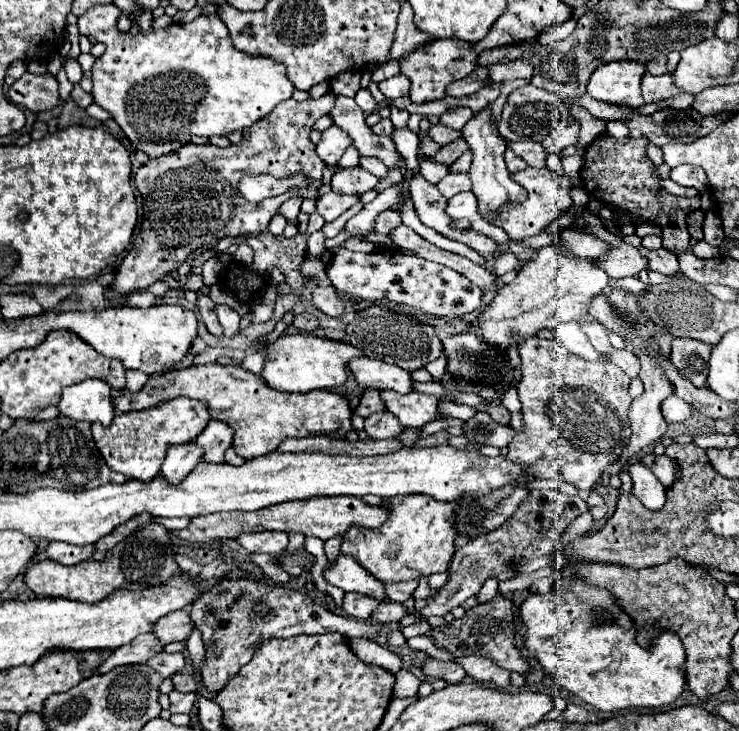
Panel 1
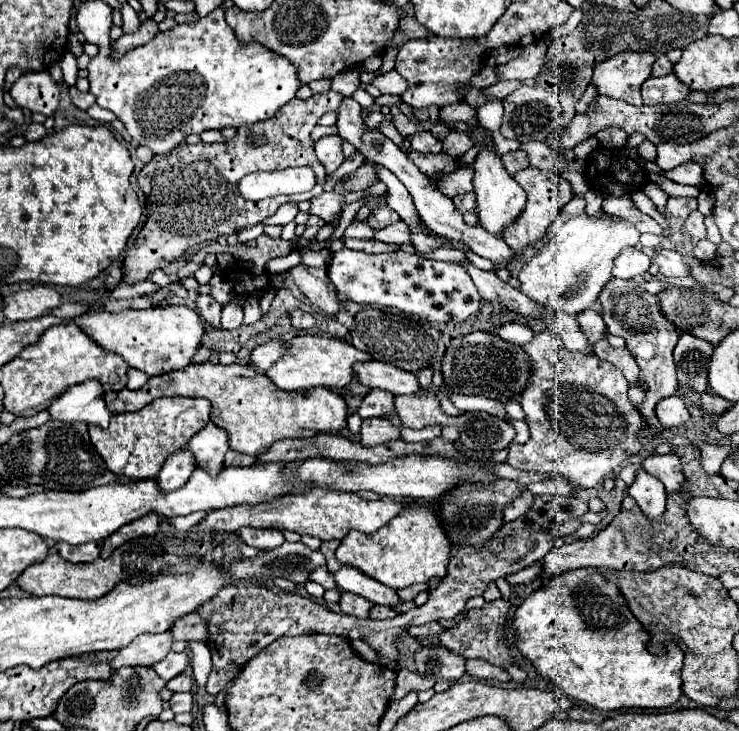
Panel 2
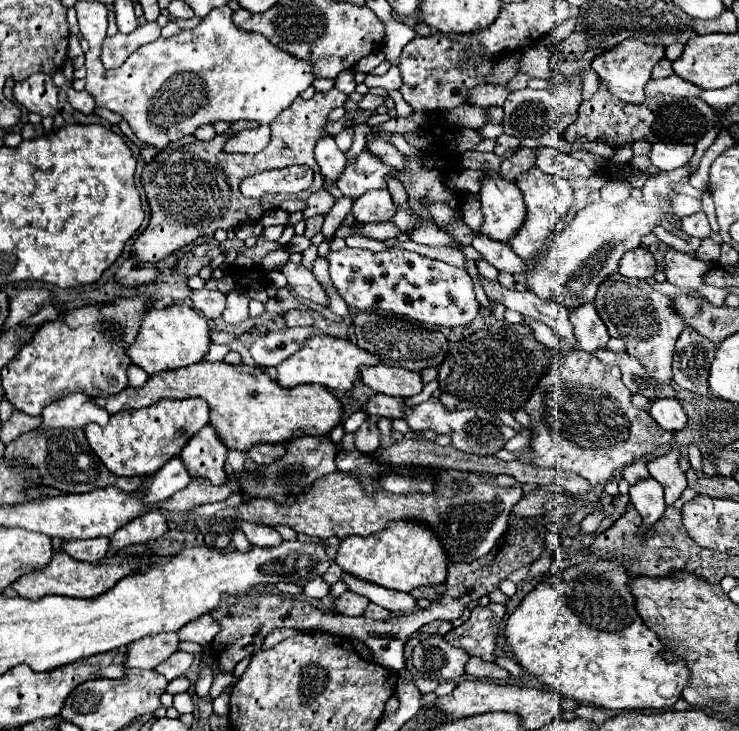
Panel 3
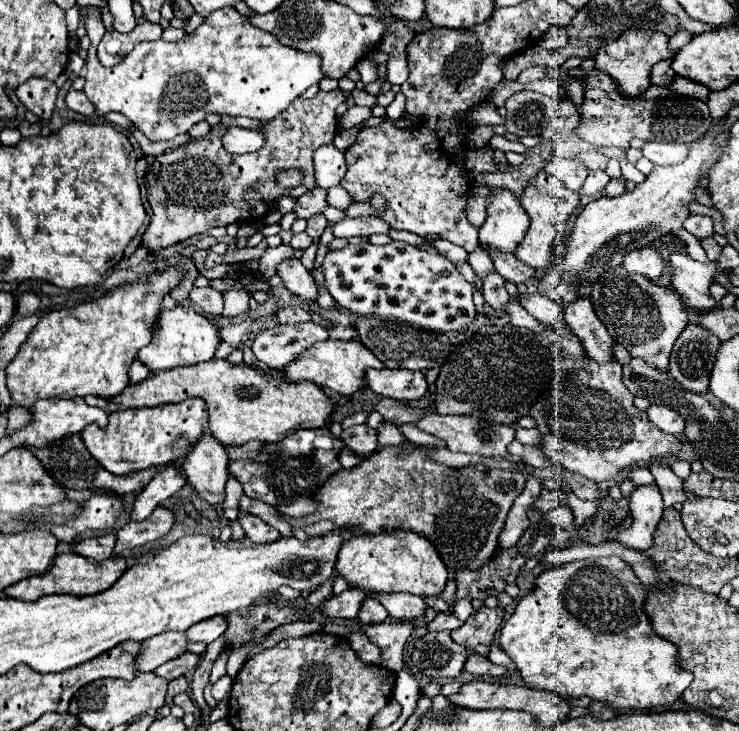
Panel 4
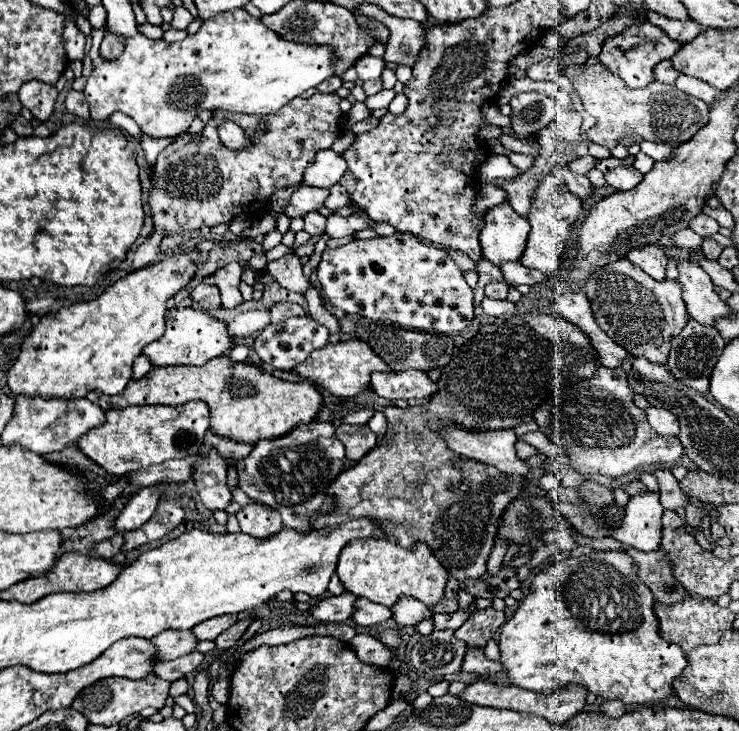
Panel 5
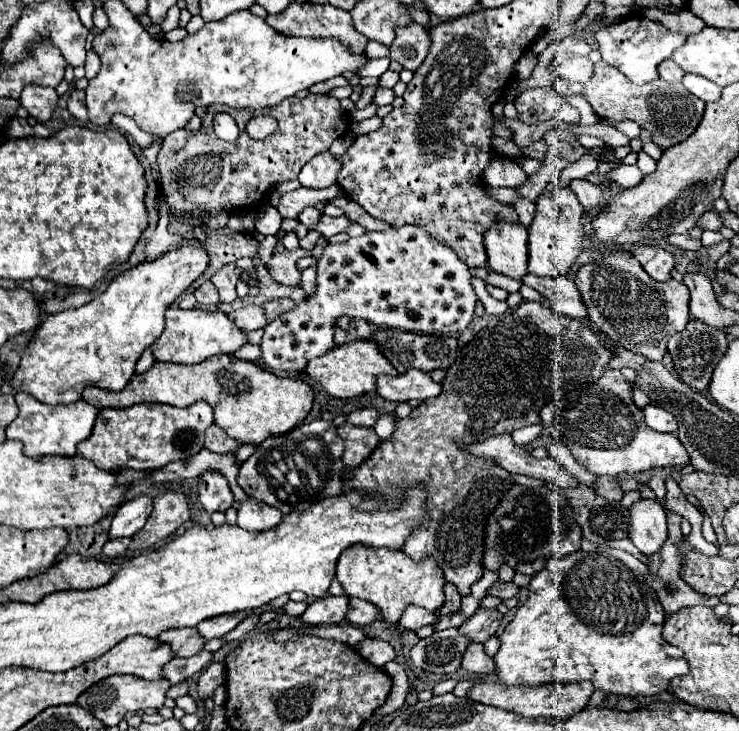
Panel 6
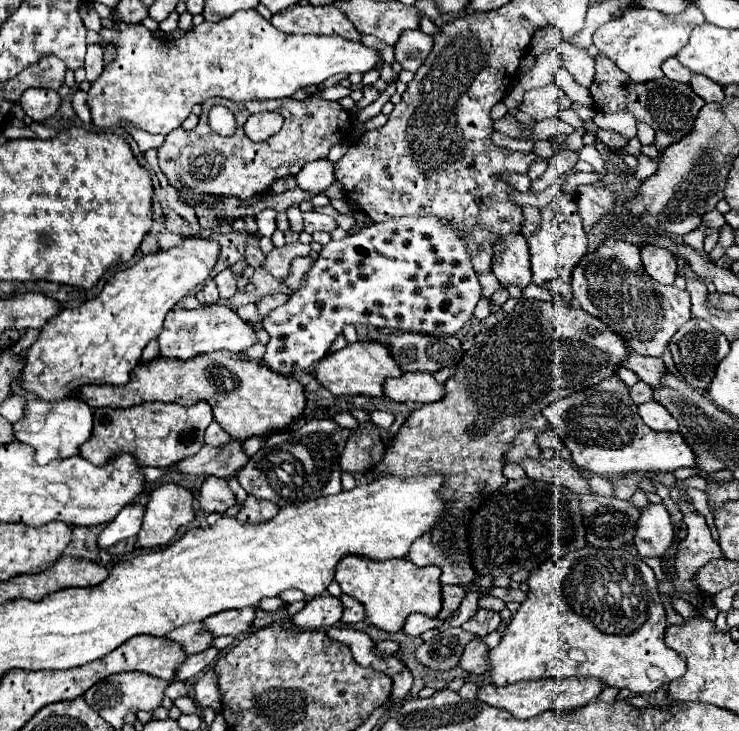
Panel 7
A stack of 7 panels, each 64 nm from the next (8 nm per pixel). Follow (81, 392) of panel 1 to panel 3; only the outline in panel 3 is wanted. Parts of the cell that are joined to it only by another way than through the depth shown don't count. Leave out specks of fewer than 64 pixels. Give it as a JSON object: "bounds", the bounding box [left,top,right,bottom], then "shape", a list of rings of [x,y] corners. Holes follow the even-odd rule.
{"bounds":[36,394,110,432],"shape":[[[68,394],[56,402],[50,402],[42,410],[42,424],[36,428],[38,432],[58,430],[58,428],[84,428],[94,422],[98,426],[106,426],[110,414],[90,402],[90,396],[84,394]]]}

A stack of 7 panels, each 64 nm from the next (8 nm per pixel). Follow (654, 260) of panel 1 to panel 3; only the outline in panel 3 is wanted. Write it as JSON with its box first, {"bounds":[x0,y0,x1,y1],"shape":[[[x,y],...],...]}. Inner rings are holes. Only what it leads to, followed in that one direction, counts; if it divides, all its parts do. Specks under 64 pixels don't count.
{"bounds":[664,250,712,298],"shape":[[[670,250],[664,256],[664,264],[666,264],[668,282],[672,282],[680,288],[686,288],[688,296],[704,298],[696,288],[704,286],[704,276],[710,272],[712,264],[702,262],[702,260],[688,256],[684,252],[676,252],[676,250]]]}

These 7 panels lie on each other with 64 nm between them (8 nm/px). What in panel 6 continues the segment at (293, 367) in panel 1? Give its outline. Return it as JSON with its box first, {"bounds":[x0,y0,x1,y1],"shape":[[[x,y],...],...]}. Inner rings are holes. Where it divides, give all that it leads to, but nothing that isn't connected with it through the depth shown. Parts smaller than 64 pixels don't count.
{"bounds":[304,340,398,398],"shape":[[[352,340],[342,346],[336,346],[324,356],[308,362],[308,368],[304,372],[316,382],[320,382],[324,390],[336,398],[354,398],[366,392],[376,392],[376,378],[380,374],[388,374],[388,376],[398,374],[396,368],[384,358],[380,348],[368,340]]]}

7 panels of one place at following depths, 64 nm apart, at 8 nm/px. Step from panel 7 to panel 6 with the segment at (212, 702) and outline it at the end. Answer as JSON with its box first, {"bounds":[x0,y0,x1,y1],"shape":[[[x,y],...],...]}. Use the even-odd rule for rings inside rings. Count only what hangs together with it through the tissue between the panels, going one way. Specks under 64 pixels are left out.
{"bounds":[198,662,226,700],"shape":[[[212,662],[200,676],[198,680],[198,698],[200,700],[208,700],[214,696],[214,690],[218,686],[222,686],[226,680],[224,674],[224,664],[222,662]]]}

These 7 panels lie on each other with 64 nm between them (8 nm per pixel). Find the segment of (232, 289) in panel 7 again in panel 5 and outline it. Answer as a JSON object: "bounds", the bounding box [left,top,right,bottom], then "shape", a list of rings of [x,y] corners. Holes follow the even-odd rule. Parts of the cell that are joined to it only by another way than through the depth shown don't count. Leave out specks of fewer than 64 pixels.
{"bounds":[203,262,242,308],"shape":[[[230,262],[224,268],[220,268],[216,274],[204,278],[203,283],[218,286],[220,296],[222,296],[222,306],[224,308],[234,308],[242,302],[242,296],[240,296],[240,290],[238,290],[240,276],[242,276],[240,264]]]}

